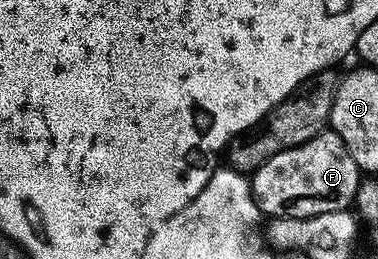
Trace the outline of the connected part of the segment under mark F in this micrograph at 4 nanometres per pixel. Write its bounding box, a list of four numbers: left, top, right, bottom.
[252,130,360,218]

